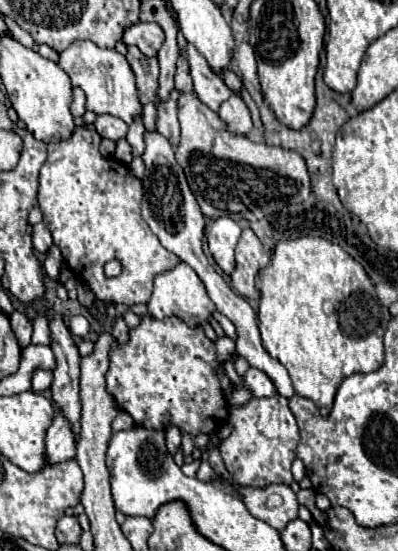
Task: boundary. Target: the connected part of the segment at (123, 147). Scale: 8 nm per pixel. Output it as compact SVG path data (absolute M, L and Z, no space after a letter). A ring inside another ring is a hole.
M120 139L116 143L116 159L120 163L124 163L124 165L130 165L130 161L132 161L132 149L130 149L130 145L128 145L126 139Z

